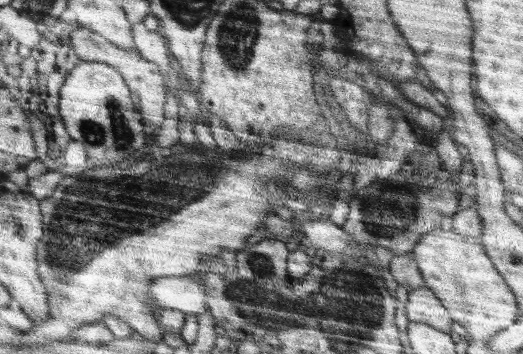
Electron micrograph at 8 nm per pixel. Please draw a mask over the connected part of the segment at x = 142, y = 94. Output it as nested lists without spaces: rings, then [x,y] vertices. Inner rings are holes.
[[[80,26],[72,35],[72,45],[81,60],[107,62],[119,69],[129,86],[132,87],[135,97],[138,98],[141,116],[145,118],[145,126],[149,126],[151,133],[155,133],[155,130],[161,128],[161,124],[165,120],[164,106],[167,101],[167,87],[157,64],[139,60],[141,57],[138,54],[120,48],[105,36],[98,34],[92,27]]]

